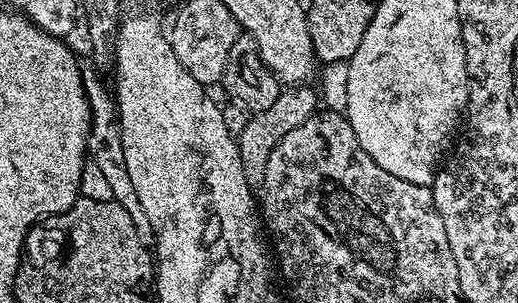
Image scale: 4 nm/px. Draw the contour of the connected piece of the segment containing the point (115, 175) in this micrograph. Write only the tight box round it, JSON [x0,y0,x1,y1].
[82,66,154,246]

